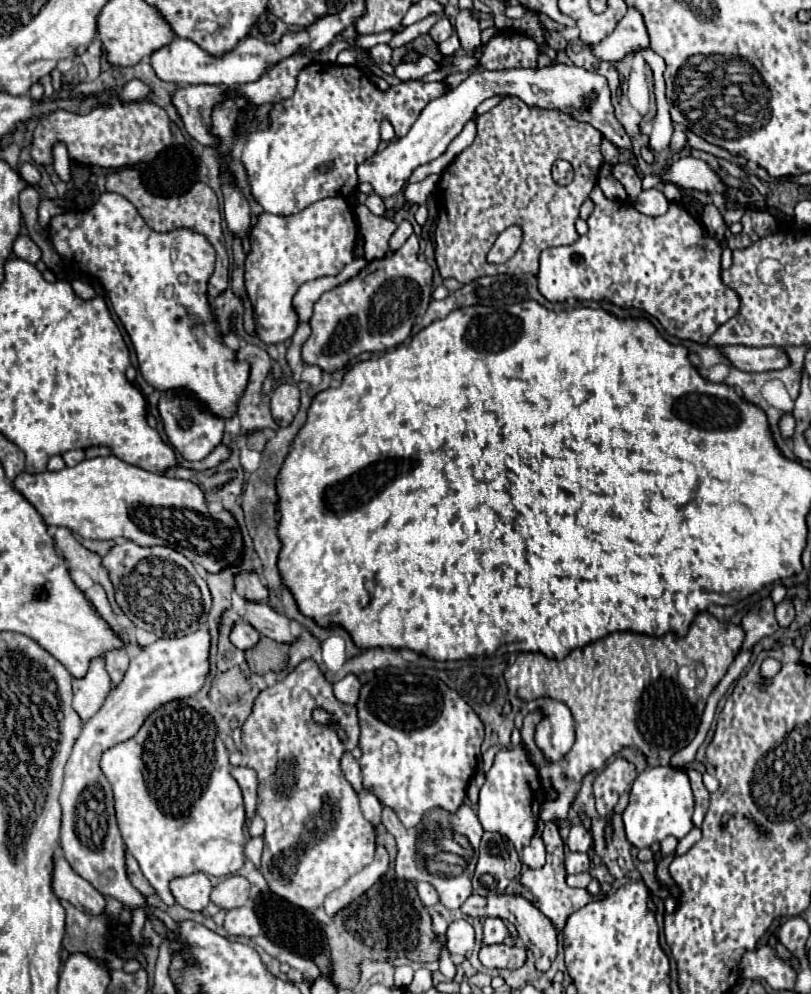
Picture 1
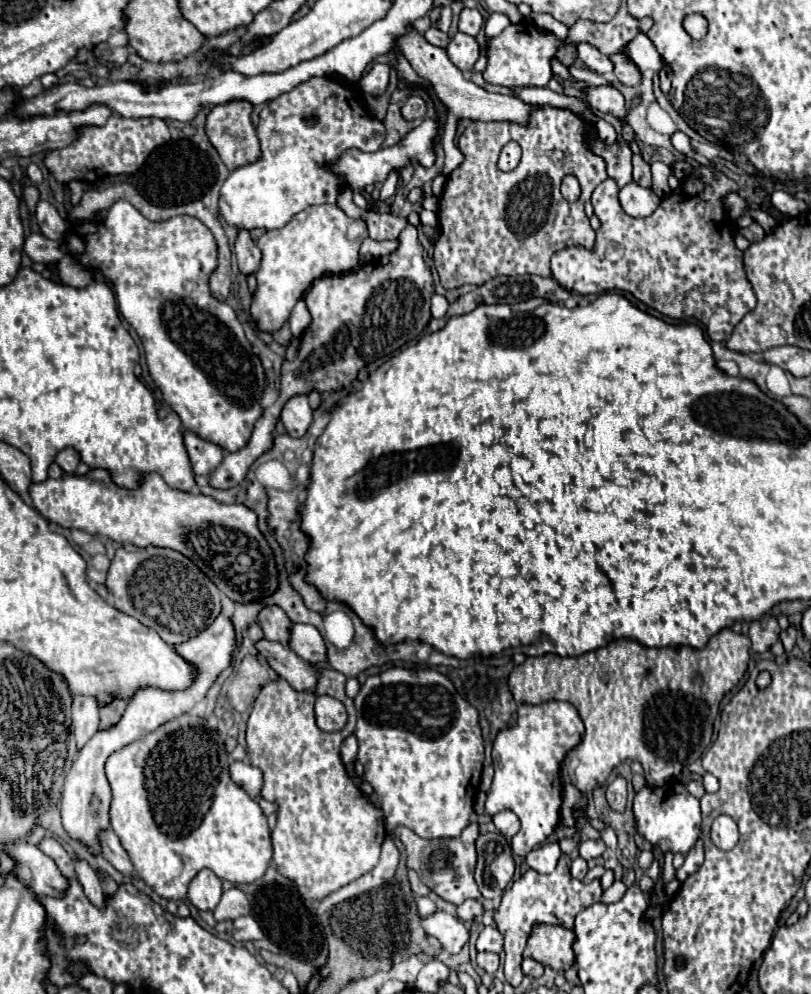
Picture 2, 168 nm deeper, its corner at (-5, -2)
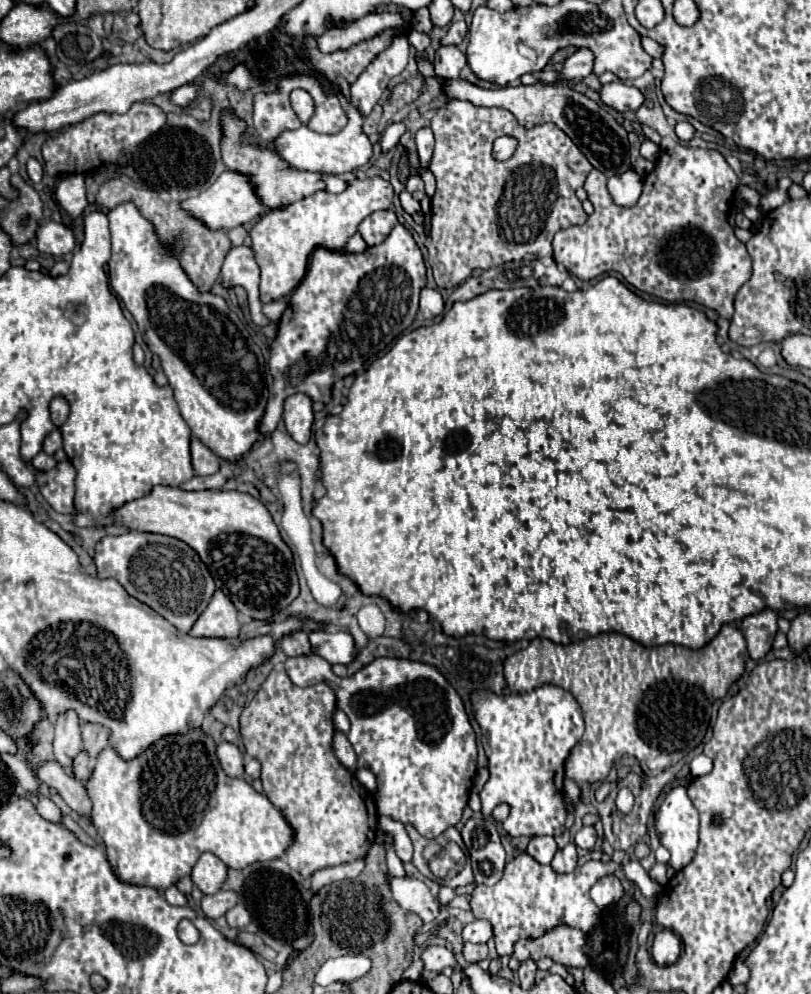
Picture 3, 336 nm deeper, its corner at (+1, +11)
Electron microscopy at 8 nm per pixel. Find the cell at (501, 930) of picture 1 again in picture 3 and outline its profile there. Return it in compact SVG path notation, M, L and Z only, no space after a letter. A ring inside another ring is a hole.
M474 920L464 926L462 938L464 938L464 942L486 944L492 938L492 926L486 920Z

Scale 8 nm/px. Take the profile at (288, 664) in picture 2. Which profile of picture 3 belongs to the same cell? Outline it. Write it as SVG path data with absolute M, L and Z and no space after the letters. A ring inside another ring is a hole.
M310 654L288 658L284 662L284 668L296 686L304 688L316 682L326 682L334 690L338 708L346 712L352 724L348 740L358 754L358 768L372 770L378 780L376 806L380 814L386 814L404 824L412 824L428 840L434 840L446 828L460 822L462 812L468 804L472 778L476 774L476 734L464 712L462 698L434 666L402 658L376 658L354 676L338 678L324 658Z

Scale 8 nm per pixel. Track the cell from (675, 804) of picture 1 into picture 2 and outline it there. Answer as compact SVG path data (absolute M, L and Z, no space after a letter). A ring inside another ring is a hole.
M680 783L672 785L672 793L662 799L660 805L650 805L650 785L644 785L644 789L634 797L634 819L636 831L652 845L658 845L662 851L680 851L686 855L700 835L700 803Z

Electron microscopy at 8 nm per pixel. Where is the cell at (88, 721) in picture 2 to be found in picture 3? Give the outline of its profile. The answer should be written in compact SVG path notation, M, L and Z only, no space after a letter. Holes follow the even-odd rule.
M68 710L66 714L60 714L56 720L56 732L54 732L54 758L62 768L70 768L78 752L82 750L82 738L80 738L80 720L76 712Z

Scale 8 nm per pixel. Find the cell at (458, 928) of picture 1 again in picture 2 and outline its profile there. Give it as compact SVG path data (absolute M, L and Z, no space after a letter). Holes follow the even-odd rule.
M444 911L426 917L422 921L422 927L426 929L428 935L436 937L442 943L444 951L448 953L460 953L462 947L470 941L470 931L466 929L466 925L458 917L448 915Z

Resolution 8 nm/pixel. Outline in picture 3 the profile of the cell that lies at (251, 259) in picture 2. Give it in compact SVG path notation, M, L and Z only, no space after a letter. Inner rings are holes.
M248 246L232 248L220 272L220 286L228 290L234 286L242 286L248 292L254 324L268 326L270 320L262 314L262 302L258 298L258 282L260 282L260 270L254 260L254 250Z

